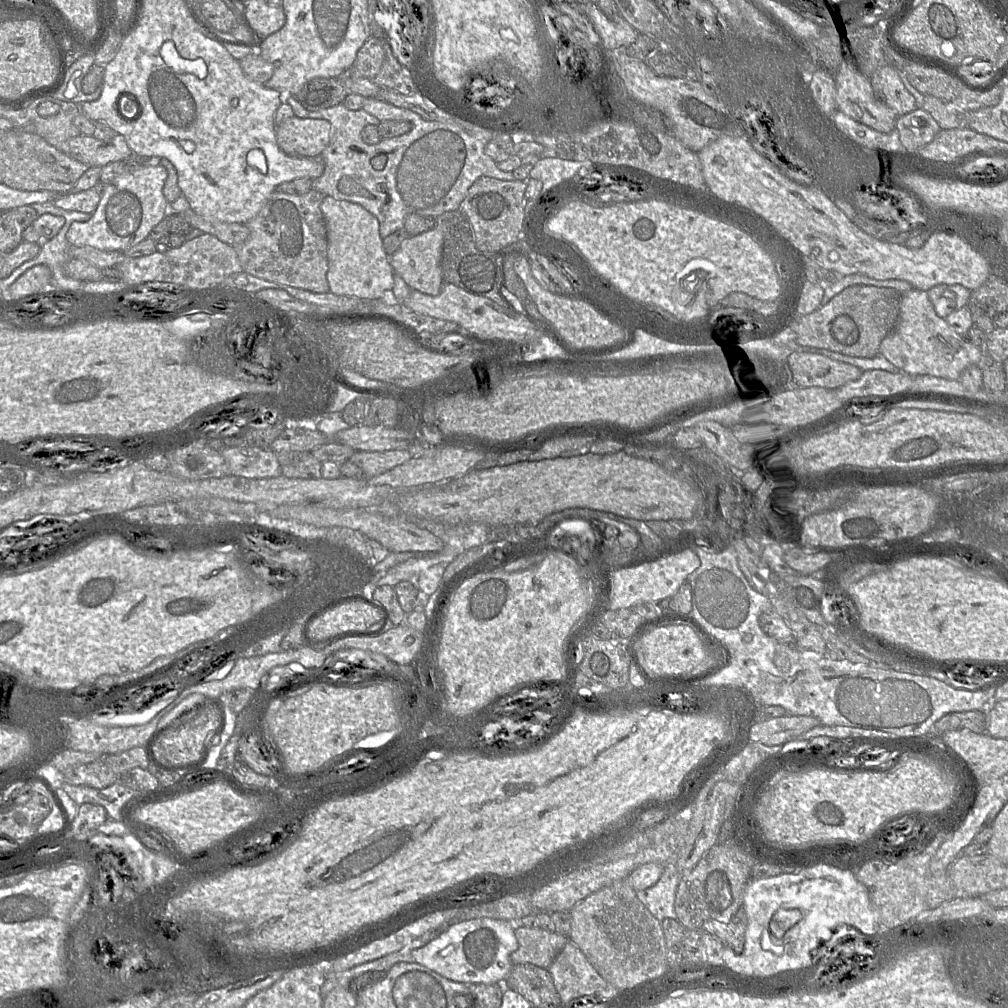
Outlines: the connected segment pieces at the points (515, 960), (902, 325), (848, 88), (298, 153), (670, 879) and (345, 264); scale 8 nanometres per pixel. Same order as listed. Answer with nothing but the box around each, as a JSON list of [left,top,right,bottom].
[[511,924,569,968],[879,288,982,380],[833,58,898,133],[276,116,331,157],[636,861,681,922],[321,196,394,299]]

